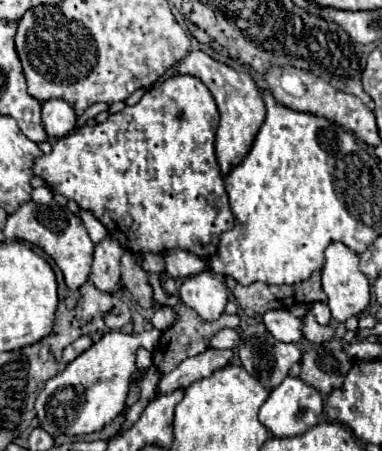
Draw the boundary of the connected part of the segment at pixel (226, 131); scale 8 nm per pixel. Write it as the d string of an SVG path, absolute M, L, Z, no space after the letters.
M190 51L176 65L174 75L198 77L214 95L218 111L220 111L220 127L216 133L216 157L218 157L220 173L222 173L222 177L226 177L248 155L248 151L254 143L254 137L266 117L266 107L264 107L264 101L260 97L256 83L252 81L252 77L246 71L236 71L236 69L212 59L204 51Z

